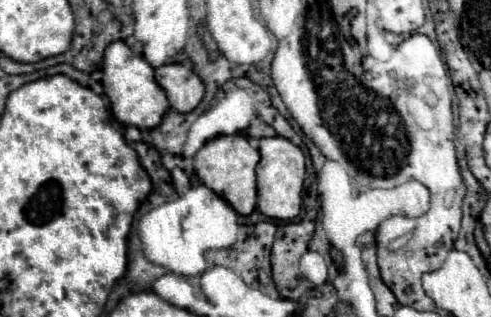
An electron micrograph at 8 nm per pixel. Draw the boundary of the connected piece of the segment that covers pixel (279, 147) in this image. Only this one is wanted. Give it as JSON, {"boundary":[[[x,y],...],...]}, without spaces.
{"boundary":[[[282,136],[258,140],[258,150],[260,150],[260,162],[258,162],[258,168],[256,168],[258,210],[262,214],[266,214],[268,218],[292,220],[292,218],[298,216],[302,207],[306,158],[296,144],[292,144],[290,140],[282,138]]]}

